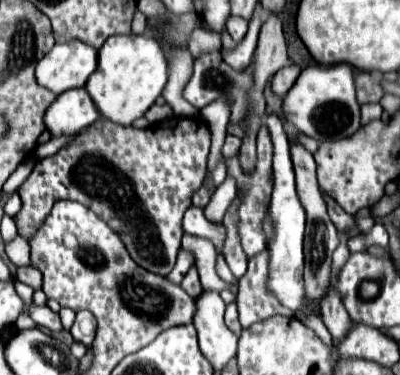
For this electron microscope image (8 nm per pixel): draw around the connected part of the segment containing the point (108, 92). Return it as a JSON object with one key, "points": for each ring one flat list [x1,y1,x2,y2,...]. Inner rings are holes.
{"points":[[113,35,97,55,97,69,87,79,85,89,95,101,97,111,119,125,129,127,155,103,167,83,167,61,159,43,149,35]]}

